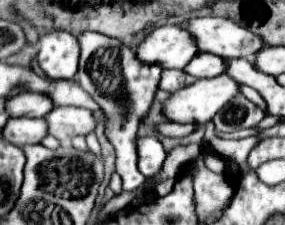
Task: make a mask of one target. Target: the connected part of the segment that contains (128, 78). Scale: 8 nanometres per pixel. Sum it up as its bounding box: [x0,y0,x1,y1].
[78,32,160,192]

